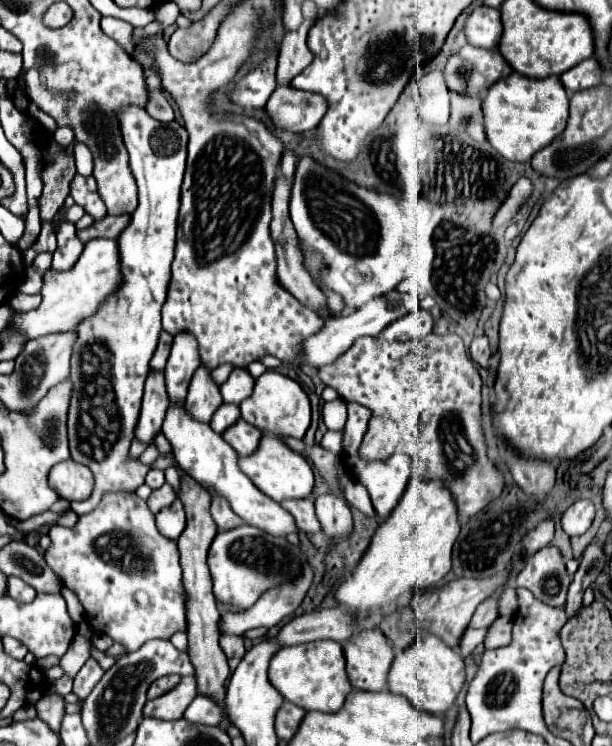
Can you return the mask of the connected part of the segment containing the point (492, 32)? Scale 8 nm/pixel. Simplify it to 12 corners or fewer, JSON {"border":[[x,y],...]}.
{"border":[[475,7],[465,21],[469,45],[497,49],[499,9]]}

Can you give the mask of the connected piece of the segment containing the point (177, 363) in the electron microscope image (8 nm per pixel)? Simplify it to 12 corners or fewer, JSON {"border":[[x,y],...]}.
{"border":[[189,333],[173,339],[165,367],[171,405],[181,405],[199,369],[197,341]]}

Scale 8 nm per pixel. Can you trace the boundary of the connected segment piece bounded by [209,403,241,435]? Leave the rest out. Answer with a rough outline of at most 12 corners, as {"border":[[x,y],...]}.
{"border":[[223,403],[213,419],[211,429],[223,433],[241,413],[237,405]]}

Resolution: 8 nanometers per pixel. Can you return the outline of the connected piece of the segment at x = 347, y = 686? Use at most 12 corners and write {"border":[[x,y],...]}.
{"border":[[343,645],[279,649],[269,681],[305,711],[335,713],[353,691]]}

